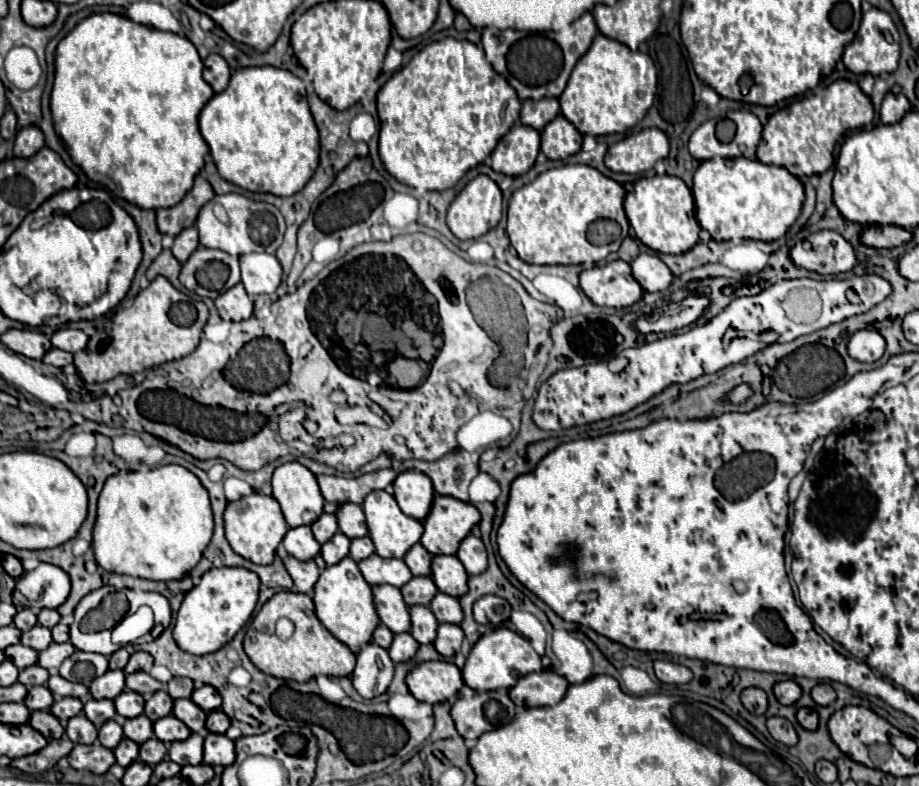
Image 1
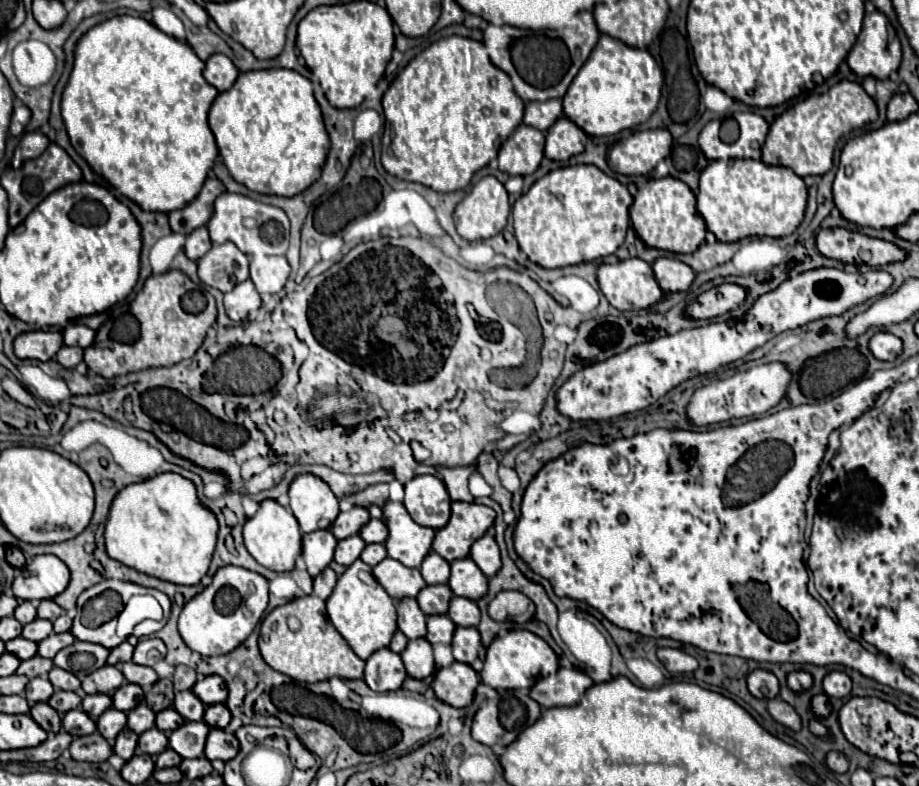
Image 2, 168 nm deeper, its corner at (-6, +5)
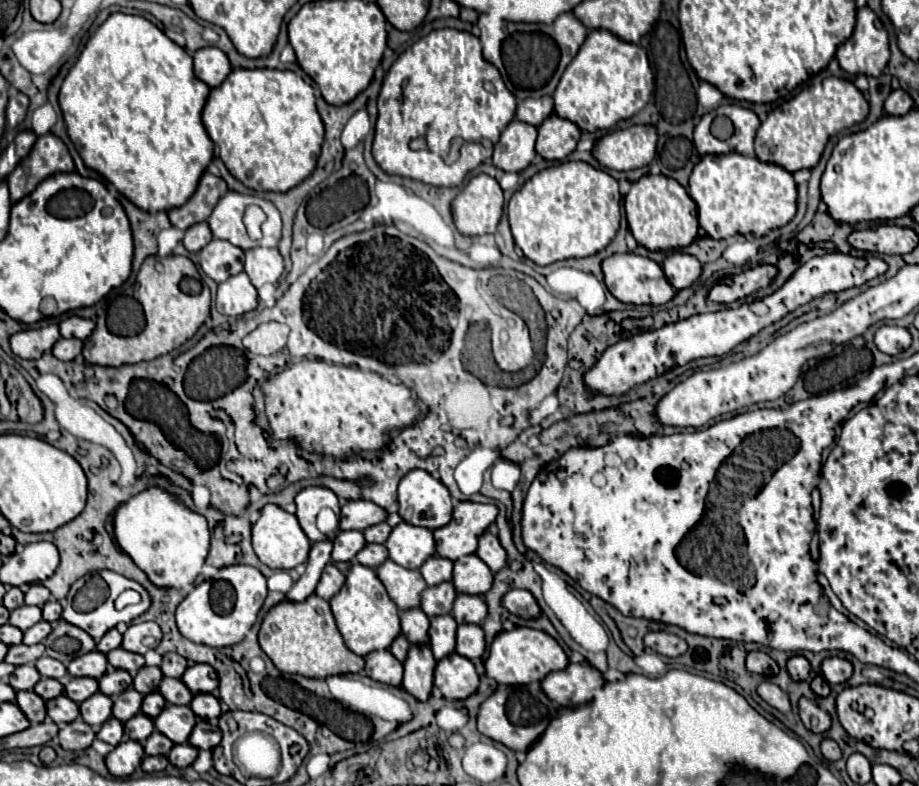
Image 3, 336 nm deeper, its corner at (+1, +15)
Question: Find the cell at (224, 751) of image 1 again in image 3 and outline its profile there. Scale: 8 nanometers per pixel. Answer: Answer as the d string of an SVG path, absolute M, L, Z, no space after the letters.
M197 719L197 725L193 727L193 733L189 735L189 743L197 749L213 749L221 741L221 731L219 727L209 725L207 721Z

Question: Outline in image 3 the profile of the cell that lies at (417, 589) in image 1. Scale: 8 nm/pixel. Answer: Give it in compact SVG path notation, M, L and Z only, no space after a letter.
M441 583L435 587L427 587L421 595L421 609L427 617L447 615L453 609L453 601L457 597L457 591L451 583Z

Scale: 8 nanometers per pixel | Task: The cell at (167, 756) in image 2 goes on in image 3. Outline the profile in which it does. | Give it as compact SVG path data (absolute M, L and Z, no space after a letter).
M153 731L147 741L143 743L143 749L147 755L167 755L169 749L173 747L173 743L159 731Z

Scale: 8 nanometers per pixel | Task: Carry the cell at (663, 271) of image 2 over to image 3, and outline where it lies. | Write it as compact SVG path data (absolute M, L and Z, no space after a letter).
M673 253L663 261L663 271L669 279L669 283L681 291L685 287L691 287L699 275L701 275L701 263L697 257L687 253Z

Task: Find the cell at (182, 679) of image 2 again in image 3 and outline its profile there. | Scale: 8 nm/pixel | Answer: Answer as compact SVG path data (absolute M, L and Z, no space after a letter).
M165 653L163 655L163 663L161 663L161 671L165 677L175 677L179 679L187 669L187 659L181 657L179 653Z

